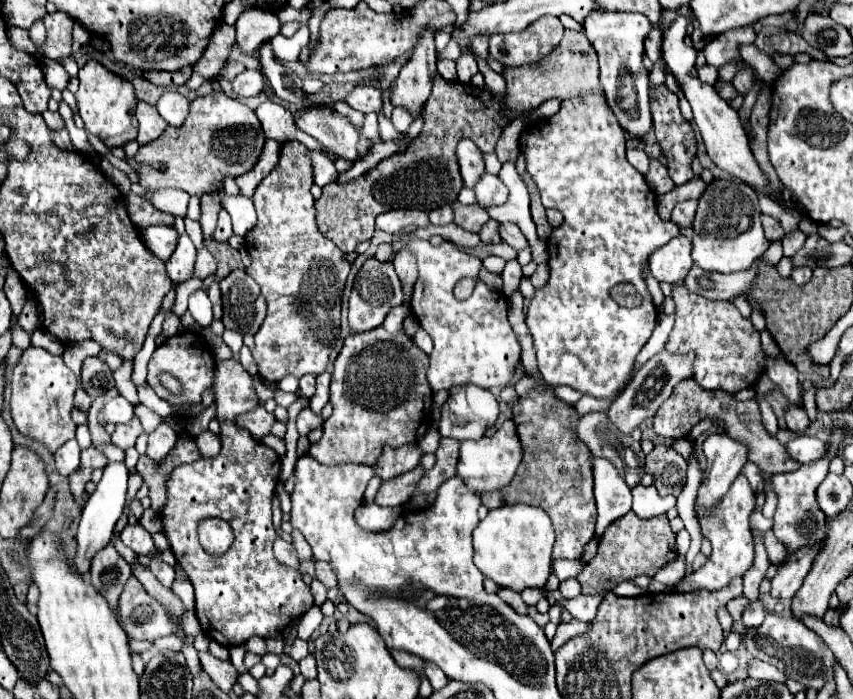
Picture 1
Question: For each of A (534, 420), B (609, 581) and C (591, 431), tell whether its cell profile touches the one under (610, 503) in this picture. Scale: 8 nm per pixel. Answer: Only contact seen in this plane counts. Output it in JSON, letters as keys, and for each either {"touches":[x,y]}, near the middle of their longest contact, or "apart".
{"A":{"touches":[593,495]},"B":{"touches":[614,521]},"C":{"touches":[616,469]}}

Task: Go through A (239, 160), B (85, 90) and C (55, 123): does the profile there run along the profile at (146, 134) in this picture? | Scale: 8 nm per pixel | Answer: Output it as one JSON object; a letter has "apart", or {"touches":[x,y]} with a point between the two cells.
{"A":{"touches":[156,139]},"B":{"touches":[136,120]},"C":"apart"}

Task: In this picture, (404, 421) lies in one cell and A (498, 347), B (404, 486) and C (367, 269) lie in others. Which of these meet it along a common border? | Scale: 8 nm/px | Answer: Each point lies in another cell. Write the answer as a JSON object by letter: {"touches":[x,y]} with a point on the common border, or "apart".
{"A":{"touches":[426,376]},"B":"apart","C":{"touches":[381,323]}}

